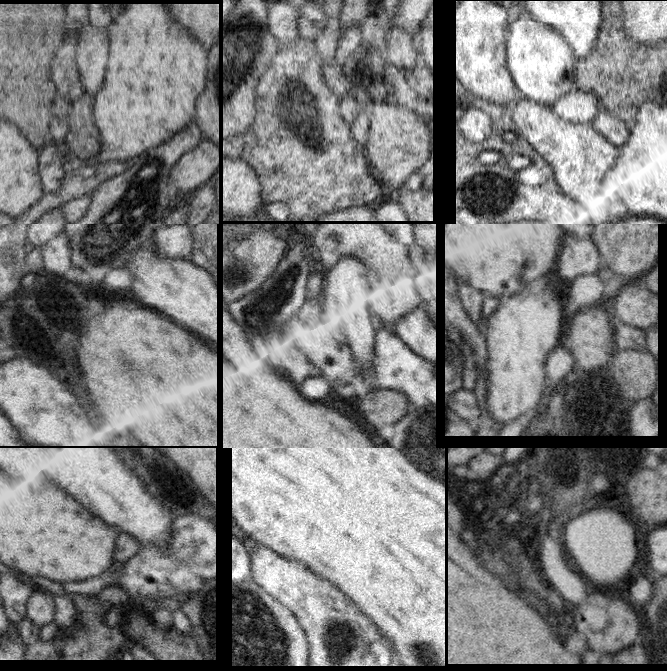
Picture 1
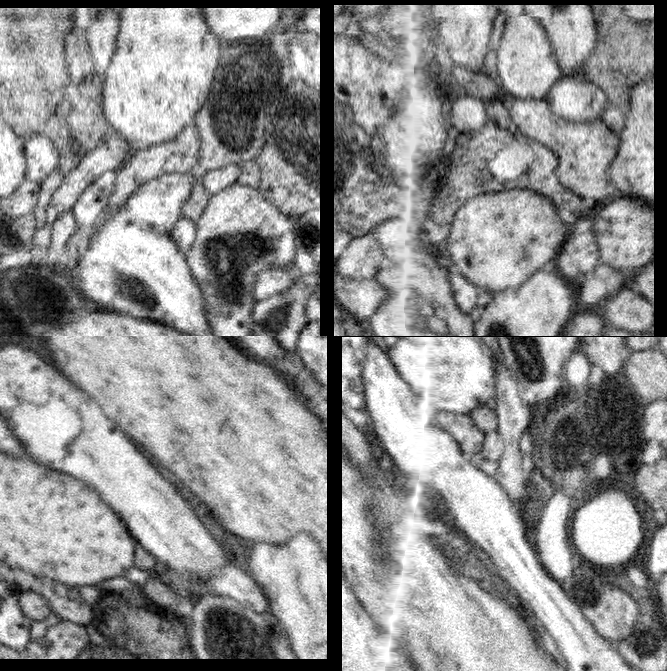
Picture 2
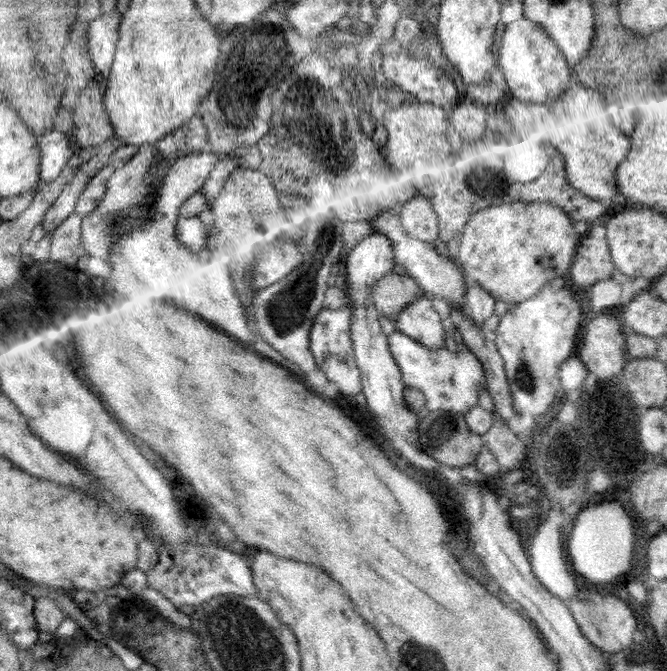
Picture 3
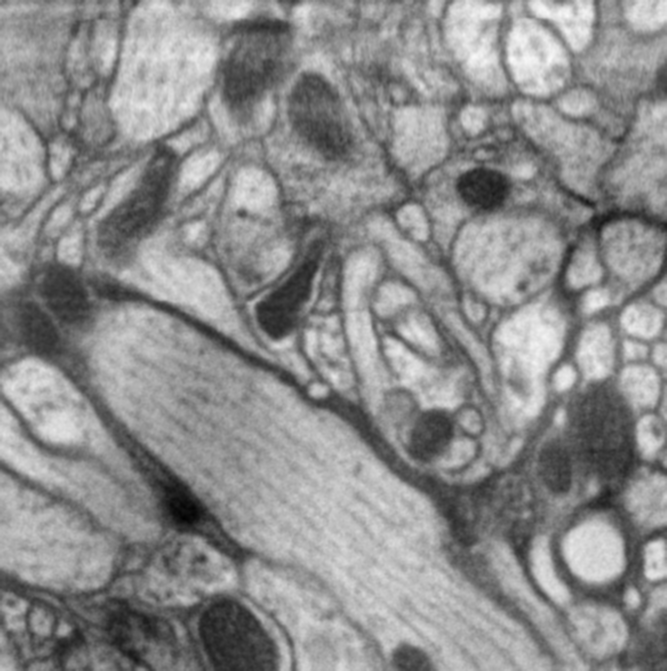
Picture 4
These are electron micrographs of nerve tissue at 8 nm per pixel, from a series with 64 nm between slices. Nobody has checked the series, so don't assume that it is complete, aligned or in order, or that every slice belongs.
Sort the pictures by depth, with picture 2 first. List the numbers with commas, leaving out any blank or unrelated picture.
2, 3, 4, 1

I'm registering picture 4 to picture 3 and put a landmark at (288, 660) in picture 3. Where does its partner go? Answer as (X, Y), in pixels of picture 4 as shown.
(282, 662)

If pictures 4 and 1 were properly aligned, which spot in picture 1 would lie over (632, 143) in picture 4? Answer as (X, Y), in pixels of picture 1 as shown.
(638, 149)

